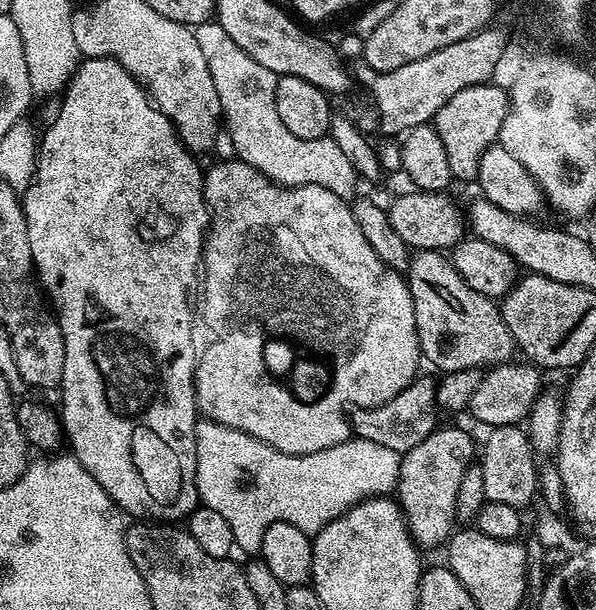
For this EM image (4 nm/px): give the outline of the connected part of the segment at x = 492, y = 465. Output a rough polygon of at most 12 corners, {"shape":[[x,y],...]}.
{"shape":[[497,425],[477,464],[493,503],[526,510],[539,465],[526,428]]}

